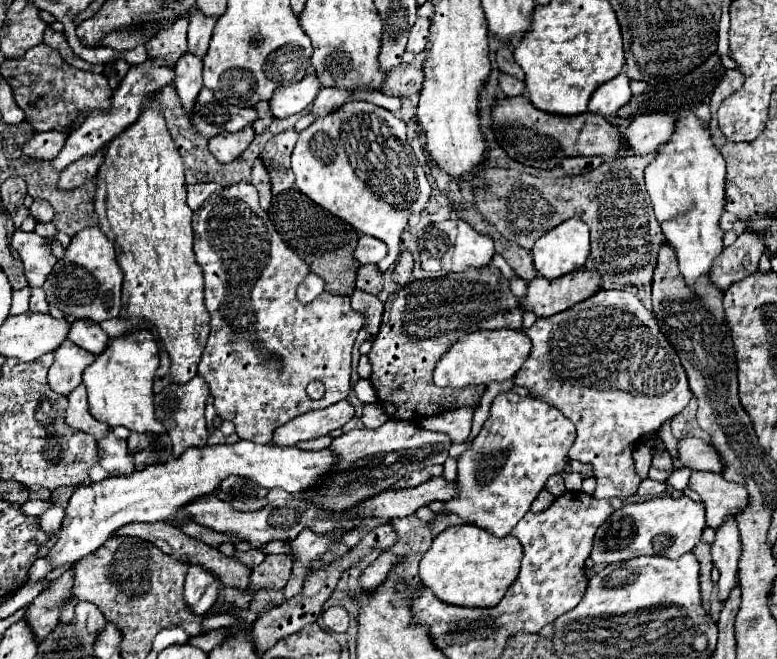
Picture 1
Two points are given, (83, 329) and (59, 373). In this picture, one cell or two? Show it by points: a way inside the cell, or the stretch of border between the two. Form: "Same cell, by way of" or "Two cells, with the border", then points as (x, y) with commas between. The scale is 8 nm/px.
Two cells, with the border (68, 339), (97, 357)

